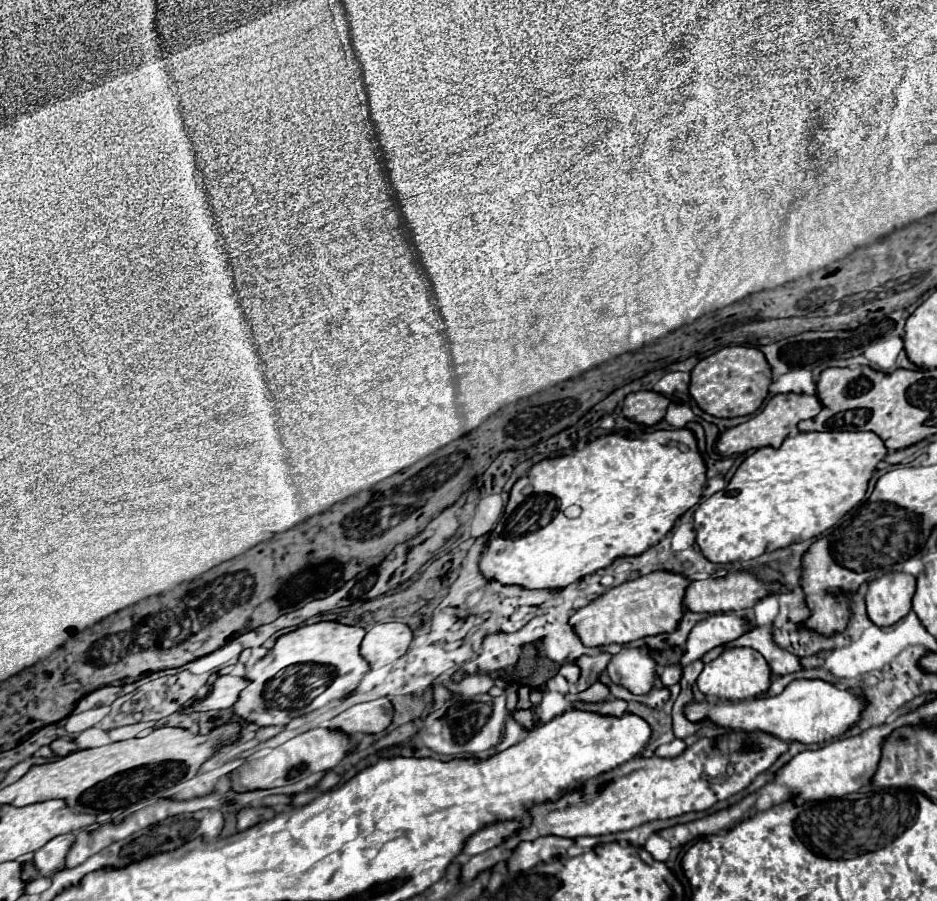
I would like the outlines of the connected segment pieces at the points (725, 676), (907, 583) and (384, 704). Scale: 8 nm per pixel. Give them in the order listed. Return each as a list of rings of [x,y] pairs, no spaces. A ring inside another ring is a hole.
[[[729,647],[717,659],[709,661],[701,675],[697,677],[697,687],[703,695],[715,697],[719,701],[743,701],[763,695],[769,689],[771,671],[761,653],[747,647]]]
[[[885,573],[869,583],[865,595],[867,615],[877,627],[891,627],[911,611],[915,577],[909,573]]]
[[[387,697],[353,705],[329,721],[329,729],[341,729],[347,735],[381,733],[393,719],[393,705]]]

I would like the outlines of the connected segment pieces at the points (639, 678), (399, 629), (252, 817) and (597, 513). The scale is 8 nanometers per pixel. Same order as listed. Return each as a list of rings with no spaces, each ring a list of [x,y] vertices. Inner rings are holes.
[[[623,649],[607,665],[611,683],[627,687],[631,693],[647,693],[657,683],[655,661],[645,649]]]
[[[383,623],[369,629],[361,641],[361,655],[371,669],[381,669],[405,655],[413,639],[405,623]]]
[[[245,807],[237,813],[237,831],[249,829],[251,825],[257,825],[259,821],[267,821],[275,815],[271,807]]]
[[[689,429],[651,431],[647,439],[607,433],[571,455],[543,459],[529,469],[527,477],[521,477],[513,485],[505,513],[497,521],[493,533],[489,533],[489,547],[481,555],[479,563],[481,573],[503,585],[563,589],[597,569],[609,567],[619,557],[641,555],[649,547],[657,545],[687,509],[699,503],[707,483],[705,471],[697,439]],[[569,505],[581,507],[577,519],[563,515],[563,509]]]

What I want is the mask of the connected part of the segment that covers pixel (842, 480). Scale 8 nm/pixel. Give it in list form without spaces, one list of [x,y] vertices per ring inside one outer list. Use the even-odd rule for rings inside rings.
[[[823,431],[799,433],[787,437],[781,447],[761,447],[749,455],[735,471],[723,491],[705,499],[695,511],[695,533],[701,553],[713,563],[749,561],[767,551],[807,541],[831,529],[847,511],[857,507],[865,497],[867,483],[877,463],[887,455],[883,441],[871,431]]]

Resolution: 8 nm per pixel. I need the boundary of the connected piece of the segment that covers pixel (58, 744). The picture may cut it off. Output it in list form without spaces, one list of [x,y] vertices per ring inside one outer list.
[[[55,739],[55,741],[51,741],[49,747],[57,757],[65,757],[65,755],[77,751],[77,745],[71,739]]]

